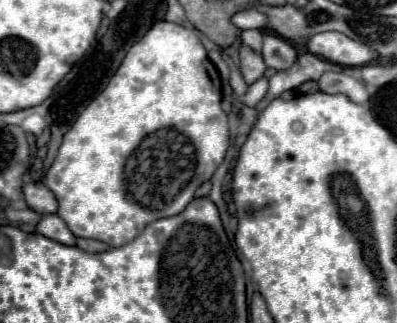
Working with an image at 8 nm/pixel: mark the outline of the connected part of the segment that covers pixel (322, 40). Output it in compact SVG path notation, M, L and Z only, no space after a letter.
M337 31L319 33L311 37L311 41L307 41L307 49L313 55L325 57L327 61L345 67L361 67L375 59L375 53L371 53L371 49L367 49L363 43L357 43Z

